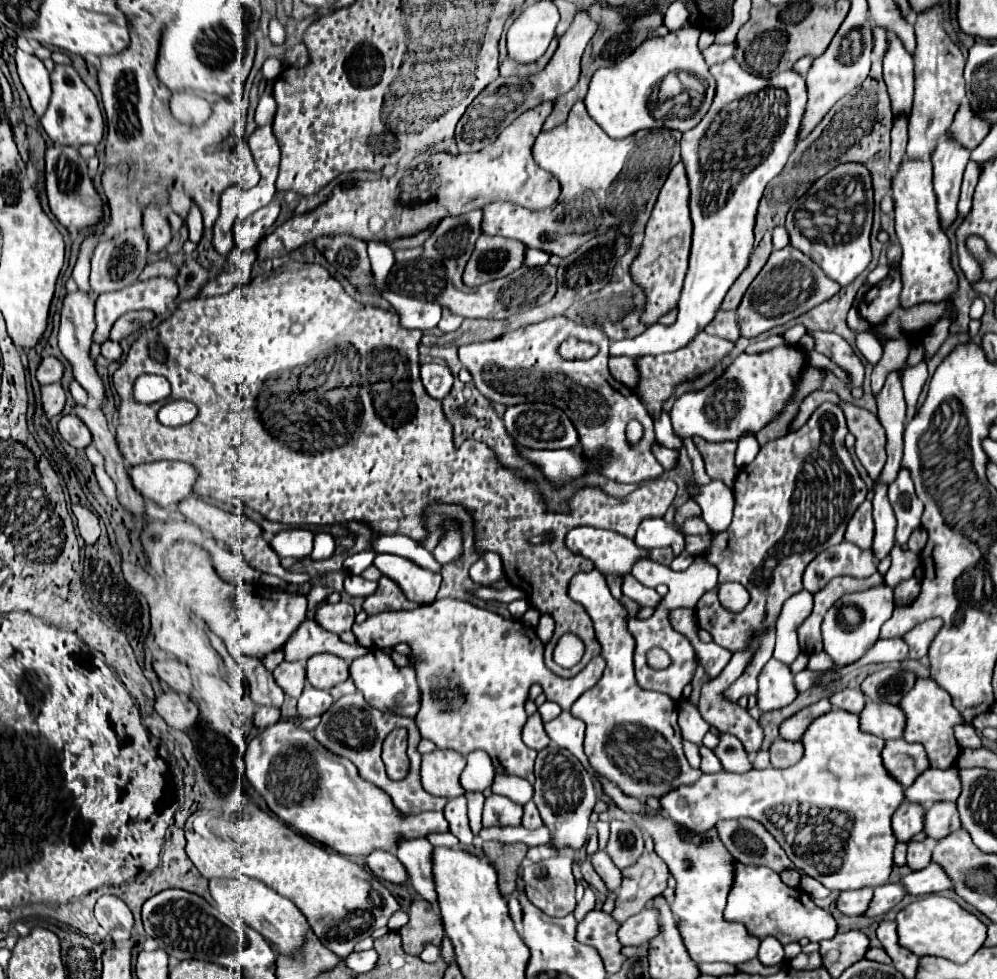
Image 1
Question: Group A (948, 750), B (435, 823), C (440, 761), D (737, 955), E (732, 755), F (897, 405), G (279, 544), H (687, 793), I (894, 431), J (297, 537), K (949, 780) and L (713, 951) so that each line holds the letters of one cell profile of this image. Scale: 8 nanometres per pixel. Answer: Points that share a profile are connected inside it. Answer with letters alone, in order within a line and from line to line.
A
B
C
D L
E
F I
G J
H
K

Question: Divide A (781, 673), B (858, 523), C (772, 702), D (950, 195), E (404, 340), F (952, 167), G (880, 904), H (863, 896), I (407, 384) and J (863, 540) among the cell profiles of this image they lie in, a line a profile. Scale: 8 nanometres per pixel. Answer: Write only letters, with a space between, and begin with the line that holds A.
A C
B J
D F
E I
G
H

